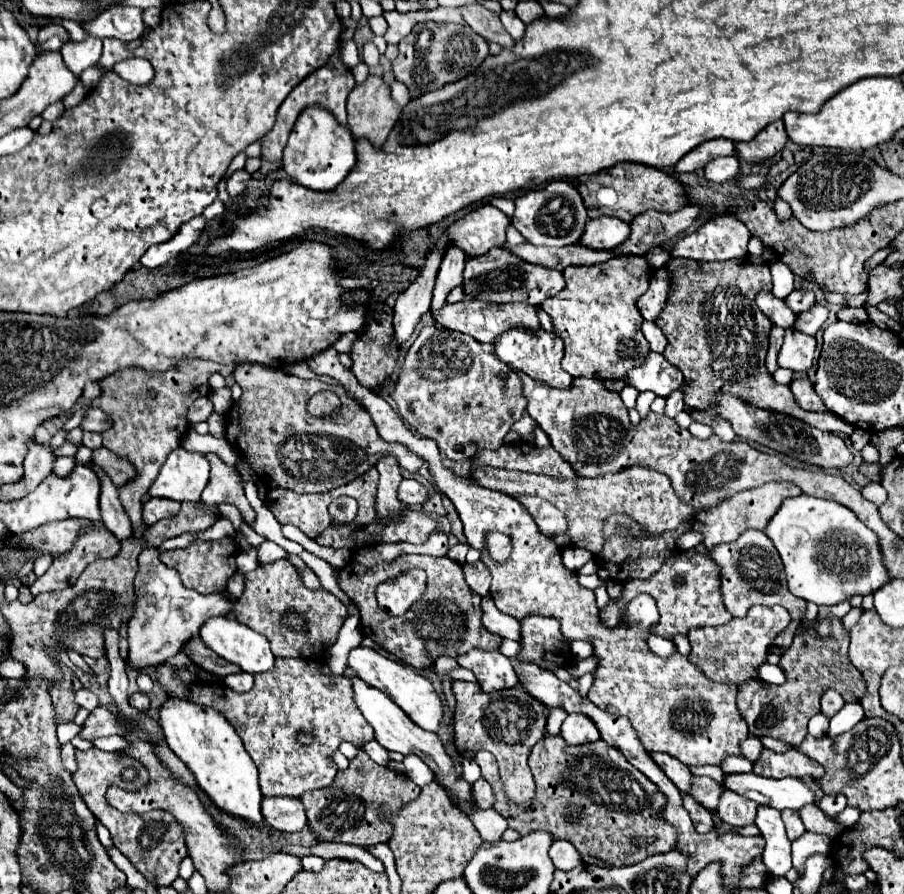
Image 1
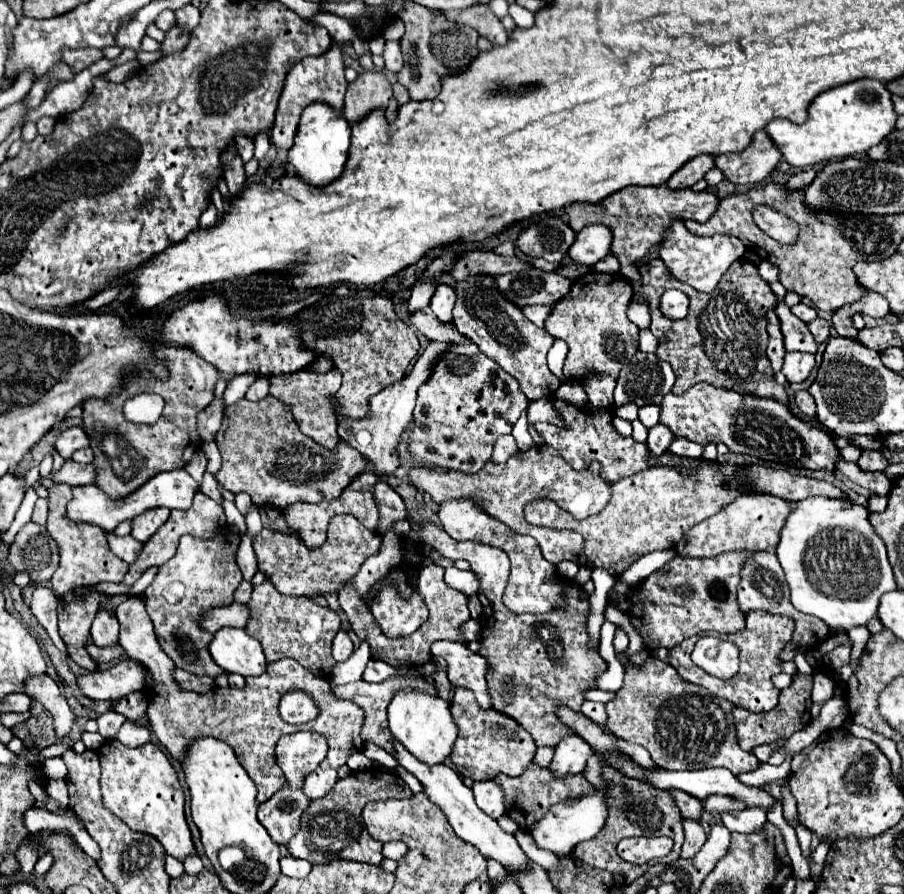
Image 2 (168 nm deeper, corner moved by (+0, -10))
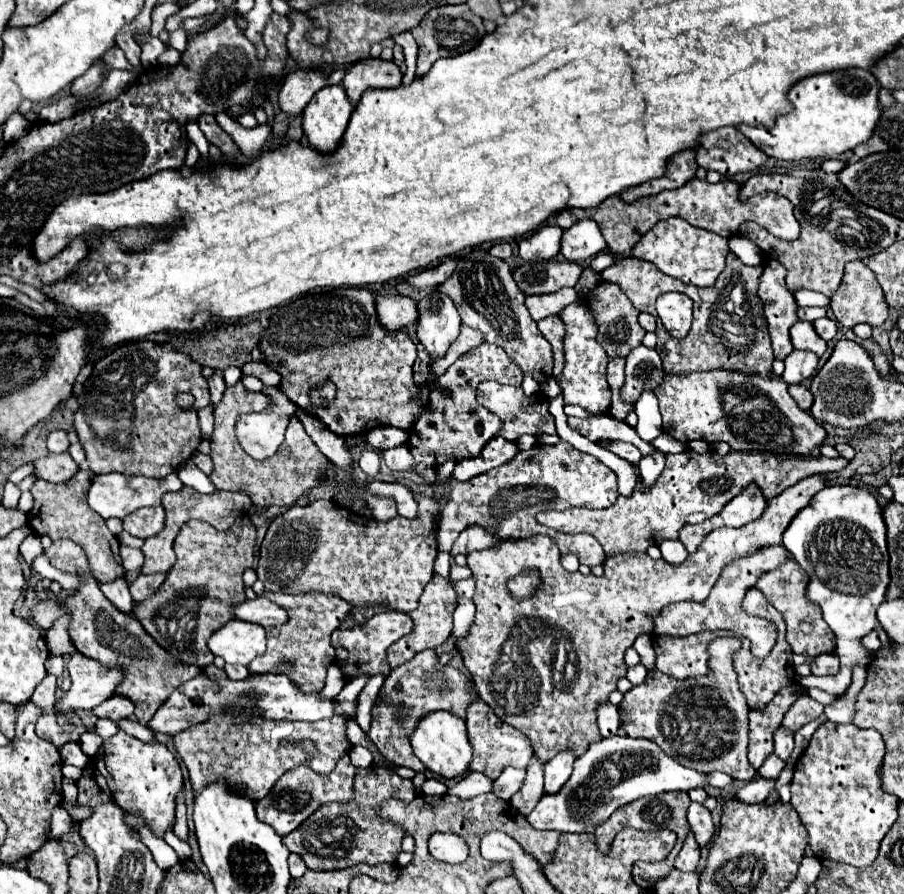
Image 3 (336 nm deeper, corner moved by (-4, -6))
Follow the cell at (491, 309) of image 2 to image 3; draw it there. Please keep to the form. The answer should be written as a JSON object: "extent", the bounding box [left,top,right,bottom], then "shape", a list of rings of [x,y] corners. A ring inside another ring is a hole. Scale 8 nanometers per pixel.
{"extent":[437,249,551,383],"shape":[[[483,249],[467,251],[459,257],[453,275],[445,283],[441,283],[437,291],[447,293],[453,299],[463,325],[479,329],[489,343],[503,347],[505,353],[521,367],[523,373],[531,373],[539,383],[551,377],[551,345],[539,333],[537,323],[529,317],[529,311],[525,307],[525,293],[517,289],[511,269],[505,261],[493,257],[489,251]]]}

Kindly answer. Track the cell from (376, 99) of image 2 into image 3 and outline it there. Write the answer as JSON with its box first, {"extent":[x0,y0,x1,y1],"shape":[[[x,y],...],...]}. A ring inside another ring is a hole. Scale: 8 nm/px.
{"extent":[343,57,403,105],"shape":[[[369,57],[369,59],[357,61],[353,67],[347,69],[347,73],[343,77],[343,87],[345,87],[351,103],[357,105],[365,89],[399,87],[401,79],[403,79],[403,73],[393,61]]]}

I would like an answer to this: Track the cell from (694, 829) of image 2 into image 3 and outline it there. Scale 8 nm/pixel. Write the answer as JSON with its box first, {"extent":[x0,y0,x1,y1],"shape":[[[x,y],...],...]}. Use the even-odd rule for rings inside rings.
{"extent":[675,833,699,871],"shape":[[[689,833],[689,837],[685,839],[677,859],[675,859],[675,869],[679,871],[695,871],[699,865],[699,847],[695,843],[693,833]]]}

